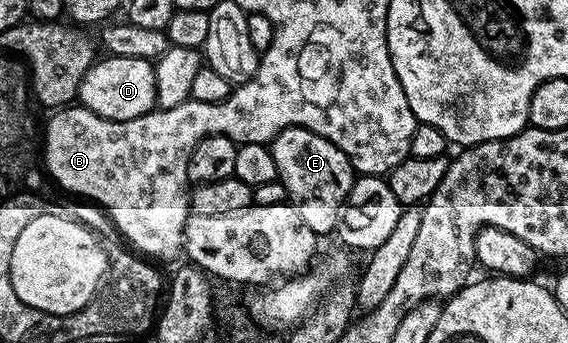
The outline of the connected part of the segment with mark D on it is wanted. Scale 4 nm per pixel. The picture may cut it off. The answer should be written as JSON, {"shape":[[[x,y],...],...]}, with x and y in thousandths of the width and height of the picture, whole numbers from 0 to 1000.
{"shape":[[[188,160],[162,187],[139,251],[137,297],[192,353],[234,353],[275,321],[273,201],[264,172]]]}

